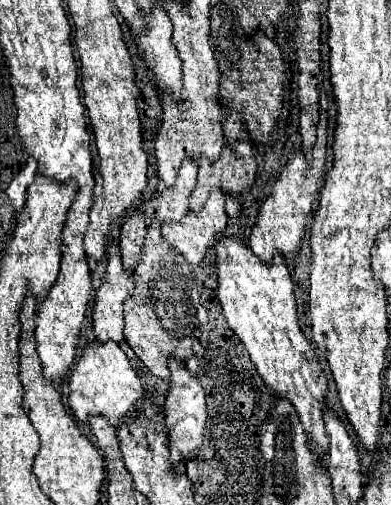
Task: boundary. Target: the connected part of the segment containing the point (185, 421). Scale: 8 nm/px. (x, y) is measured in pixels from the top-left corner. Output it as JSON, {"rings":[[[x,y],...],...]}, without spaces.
{"rings":[[[169,359],[169,371],[171,371],[171,389],[165,401],[165,423],[169,427],[169,449],[171,459],[175,467],[185,463],[187,459],[195,457],[203,445],[205,439],[205,423],[207,423],[207,407],[205,407],[205,391],[199,385],[199,379],[195,379],[187,367],[175,359]]]}

